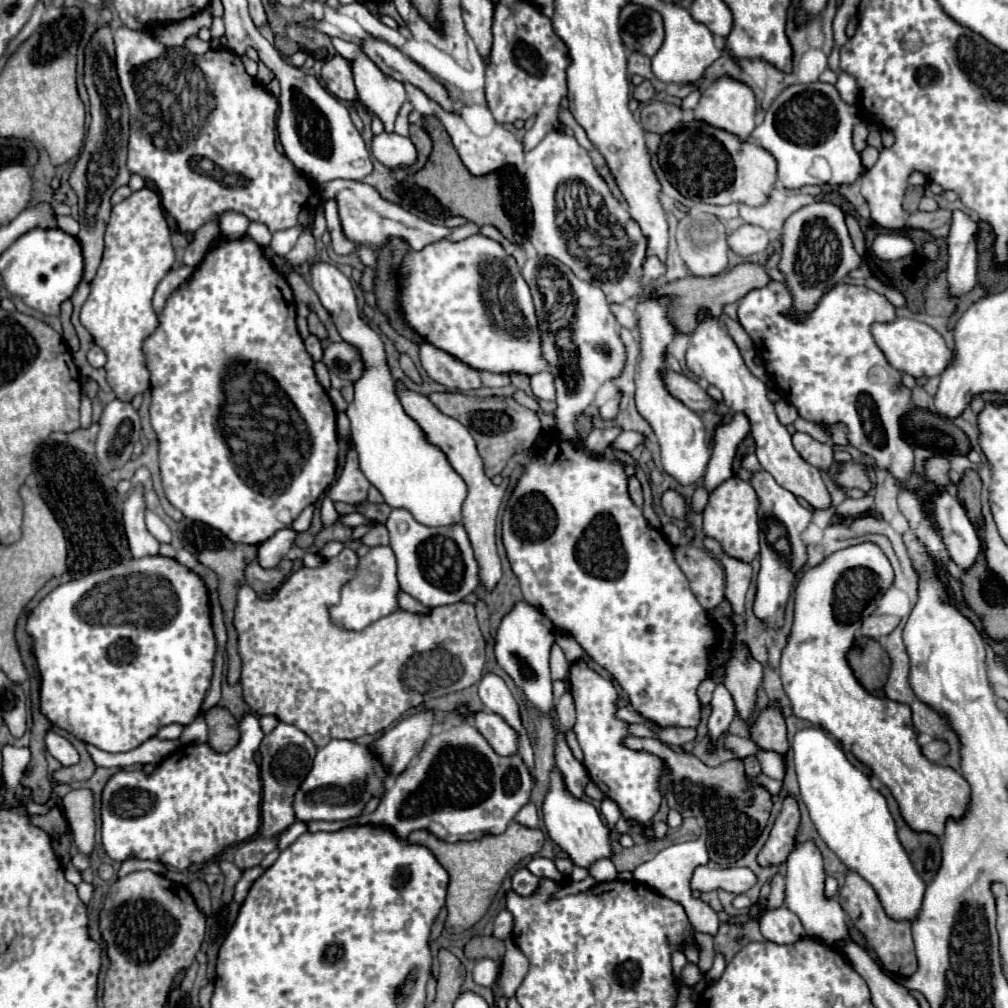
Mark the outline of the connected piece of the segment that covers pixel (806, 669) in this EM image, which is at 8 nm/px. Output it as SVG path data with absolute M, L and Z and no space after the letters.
M864 541L852 547L834 551L816 567L806 569L804 575L796 583L794 623L786 639L786 645L782 649L778 671L780 671L784 691L790 697L792 713L800 719L820 725L840 745L844 745L844 751L852 753L862 765L866 765L872 771L872 775L878 777L892 791L894 799L898 801L904 821L914 831L928 831L928 833L942 835L942 825L946 825L946 817L950 817L950 813L962 813L962 809L966 809L966 793L970 793L970 789L966 789L966 779L952 767L928 761L922 755L918 733L912 725L910 707L898 701L870 695L858 683L858 679L854 677L848 665L848 651L852 649L856 631L862 625L864 609L880 593L880 585L890 585L890 583L894 583L892 565L888 557L882 553L882 549L872 541Z

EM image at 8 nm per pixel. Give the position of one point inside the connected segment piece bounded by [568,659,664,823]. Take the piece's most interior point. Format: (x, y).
(631, 778)

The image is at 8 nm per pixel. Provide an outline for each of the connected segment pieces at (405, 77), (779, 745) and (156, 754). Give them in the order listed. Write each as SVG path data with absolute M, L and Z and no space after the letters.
M366 39L362 43L362 49L370 53L370 59L390 77L402 83L412 83L420 87L430 99L440 103L444 109L450 109L450 97L438 81L434 81L422 67L418 67L408 55L404 55L400 49L388 45L382 39Z
M774 703L760 711L756 721L750 725L750 739L758 745L762 751L776 751L784 757L786 765L786 753L788 753L788 737L786 737L786 721L780 711L780 705Z
M148 739L146 743L142 743L140 747L132 749L132 751L126 751L126 753L106 753L106 751L100 751L98 747L94 745L88 745L88 753L92 757L92 761L98 765L98 767L128 767L128 765L146 765L146 763L152 763L152 765L158 765L160 761L164 761L172 751L176 751L180 747L180 741L174 739L174 741L162 741L162 739Z

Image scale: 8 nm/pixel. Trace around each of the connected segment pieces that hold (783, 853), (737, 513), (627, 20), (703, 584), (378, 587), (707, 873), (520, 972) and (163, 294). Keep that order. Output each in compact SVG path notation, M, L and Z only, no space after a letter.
M788 795L782 801L782 811L780 811L780 815L776 817L776 821L772 825L768 841L764 843L764 847L760 849L760 853L756 857L758 865L778 867L778 865L786 863L788 855L796 847L796 833L798 833L800 821L802 819L800 819L798 801L792 795Z
M730 477L710 495L710 501L704 509L704 533L708 537L714 537L728 555L744 563L750 563L760 551L758 547L760 529L758 529L756 511L758 511L758 499L752 485L738 477Z
M628 3L620 13L620 37L628 51L652 57L664 41L662 17L648 7Z
M680 543L674 547L674 559L686 575L698 603L710 611L724 601L724 569L704 549Z
M384 545L370 547L370 551L364 557L360 557L354 579L350 579L342 587L340 603L330 607L330 619L346 631L362 631L370 623L374 623L374 621L378 621L378 619L400 609L398 593L400 593L400 585L396 579L394 551L388 545L386 547Z
M698 867L690 879L692 891L732 891L732 893L746 893L756 883L756 875L746 867L734 869L712 869L712 867Z
M506 939L506 955L500 965L500 975L498 975L498 993L504 995L506 999L514 997L516 989L520 987L524 975L528 973L528 961L524 953L514 945L512 939Z
M178 267L178 269L170 269L168 273L166 273L166 277L158 283L158 287L156 287L156 293L154 293L154 299L152 299L152 305L154 305L154 311L156 313L160 313L162 311L162 305L166 303L166 297L182 283L182 281L186 281L186 277L192 273L194 269L190 267Z

